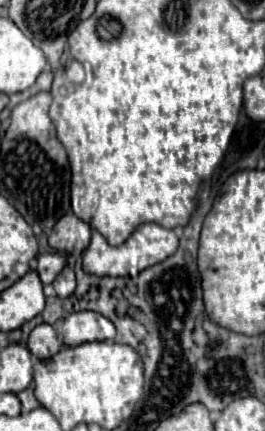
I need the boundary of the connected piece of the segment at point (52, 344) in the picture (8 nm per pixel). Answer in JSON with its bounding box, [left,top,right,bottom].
[28,324,62,360]

